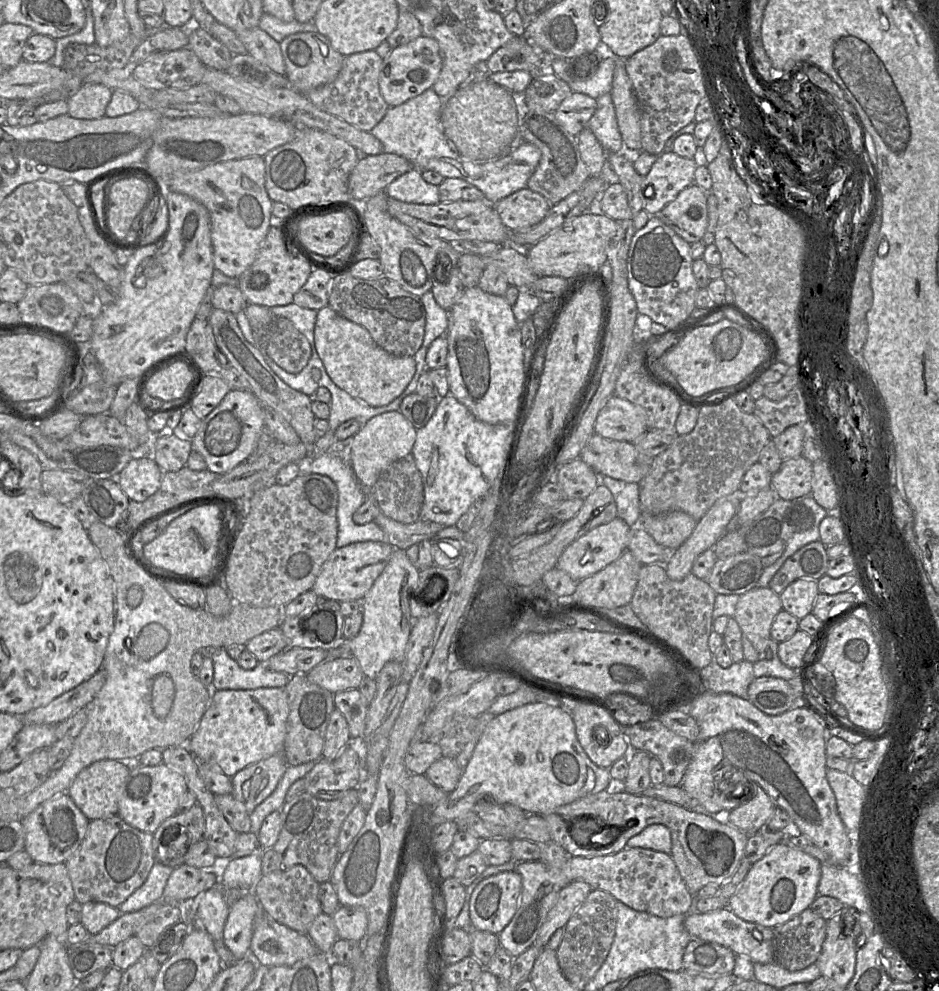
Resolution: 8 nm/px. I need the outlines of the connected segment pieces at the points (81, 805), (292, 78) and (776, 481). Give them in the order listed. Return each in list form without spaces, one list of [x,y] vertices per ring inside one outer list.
[[[103,759],[84,768],[72,782],[67,794],[89,820],[108,818],[118,813],[118,800],[130,773],[128,763],[138,760]]]
[[[318,31],[294,33],[279,44],[285,63],[285,75],[291,87],[301,94],[307,94],[312,89],[333,81],[342,68],[345,56],[336,51],[330,40]]]
[[[803,456],[783,460],[780,469],[772,475],[770,487],[777,498],[803,499],[812,492],[813,464]]]

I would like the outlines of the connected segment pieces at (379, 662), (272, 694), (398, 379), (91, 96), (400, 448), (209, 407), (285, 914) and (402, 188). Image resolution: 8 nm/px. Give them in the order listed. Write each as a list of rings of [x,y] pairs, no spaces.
[[[394,548],[385,568],[361,600],[361,629],[355,637],[345,640],[343,646],[357,660],[363,674],[373,680],[386,662],[403,661],[414,623],[409,596],[417,583],[418,575],[419,570],[410,562],[405,550]]]
[[[285,688],[213,690],[210,703],[186,746],[196,759],[215,763],[231,778],[254,763],[283,753],[288,714]]]
[[[328,305],[318,310],[314,328],[314,341],[318,356],[335,385],[350,396],[362,400],[372,407],[388,405],[401,395],[411,382],[416,371],[413,356],[397,357],[389,354],[374,342],[364,327],[338,315]]]
[[[83,84],[66,100],[68,115],[83,120],[100,119],[105,116],[112,90],[101,84]]]
[[[399,411],[386,412],[366,421],[353,436],[350,447],[350,464],[364,488],[372,488],[379,475],[393,462],[412,453],[416,429]]]
[[[203,374],[189,407],[200,419],[209,415],[231,390],[226,381],[218,376]]]
[[[302,865],[263,875],[253,893],[261,908],[274,920],[302,934],[307,934],[312,922],[323,912],[319,901],[319,883]]]
[[[411,169],[393,180],[386,188],[388,197],[413,204],[434,205],[440,202],[439,188],[427,183],[422,171]]]

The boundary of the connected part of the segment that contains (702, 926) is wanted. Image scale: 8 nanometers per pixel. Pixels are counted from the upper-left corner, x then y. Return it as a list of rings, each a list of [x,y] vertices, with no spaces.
[[[728,907],[709,913],[688,913],[685,915],[684,927],[691,938],[716,942],[730,948],[735,954],[747,955],[753,962],[770,963],[775,960],[773,928],[745,921]]]

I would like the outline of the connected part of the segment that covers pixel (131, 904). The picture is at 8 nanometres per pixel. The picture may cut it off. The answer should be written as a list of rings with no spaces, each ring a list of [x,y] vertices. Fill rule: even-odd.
[[[155,862],[146,881],[118,907],[119,911],[136,912],[162,899],[166,883],[173,870],[174,868]]]

